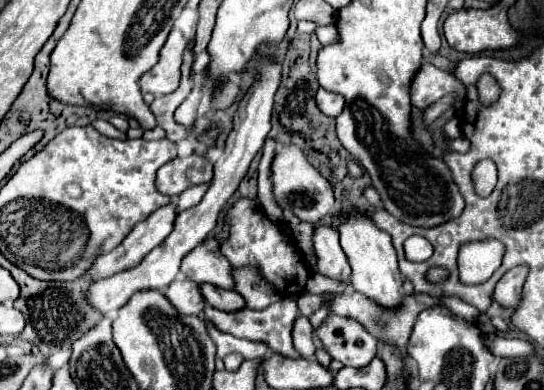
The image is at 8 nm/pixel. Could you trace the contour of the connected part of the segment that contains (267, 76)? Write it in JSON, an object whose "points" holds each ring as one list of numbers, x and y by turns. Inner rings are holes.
{"points":[[268,58,260,60,260,78,252,86,252,90,238,104,238,112,234,114,234,128,232,128,232,132,230,132,230,136,226,140,224,154,214,164,214,178,210,182,210,188,204,194,202,202,198,206,190,208,190,210,180,212,176,216,176,220,174,220,174,230,170,232,170,236,162,242,162,246,158,246,152,252,148,252,144,256,144,260,136,268,126,270,126,272,118,272,114,276,106,278,106,280,100,280,100,282,88,286,86,300,92,306,96,306,98,312,102,312,102,314,116,312,138,290,162,290,162,288,166,288,178,276,178,268,180,268,180,262,186,256,186,252,190,252,198,242,202,242,214,230,220,210,226,206,226,202,236,192,238,184,242,182,242,178,248,172,248,166,250,166,252,158,262,148,264,138,270,132,272,100,274,100,278,84,280,84,280,72,282,72,282,64,280,62,270,62]]}

